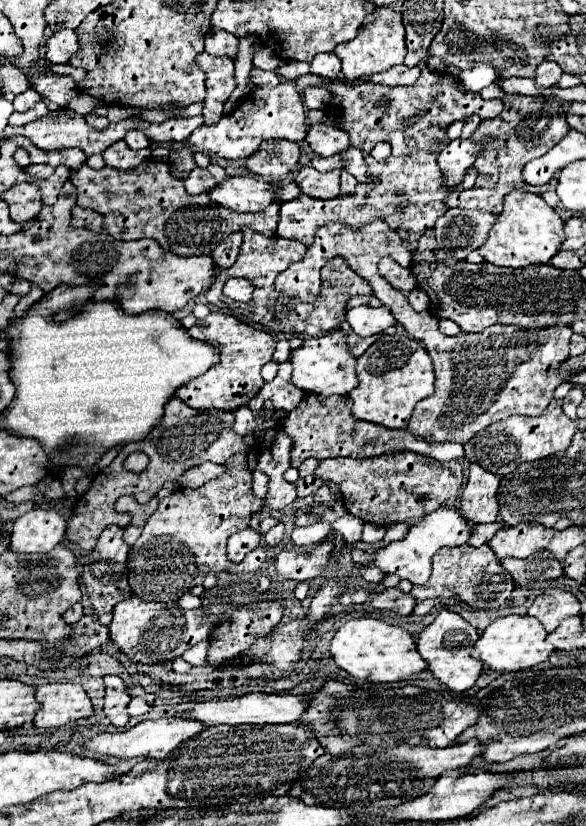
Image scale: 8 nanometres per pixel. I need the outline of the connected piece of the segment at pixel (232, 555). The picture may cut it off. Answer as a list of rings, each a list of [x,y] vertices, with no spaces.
[[[245,528],[241,532],[235,532],[229,538],[229,542],[227,542],[227,556],[235,564],[239,564],[239,562],[243,562],[247,552],[255,550],[257,546],[259,546],[259,533],[251,530],[251,528]]]

